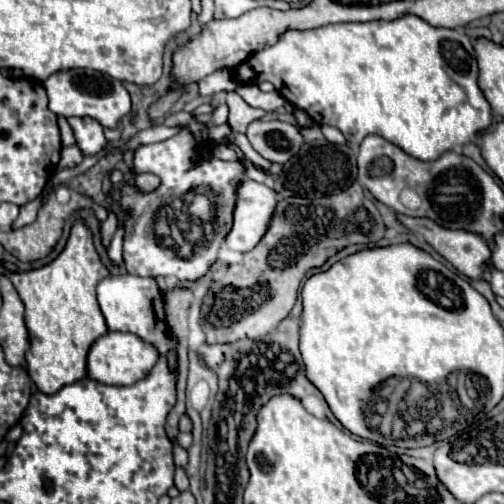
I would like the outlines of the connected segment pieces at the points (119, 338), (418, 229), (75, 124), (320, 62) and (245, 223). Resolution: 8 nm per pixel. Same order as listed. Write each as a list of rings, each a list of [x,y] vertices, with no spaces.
[[[106,333],[98,337],[86,357],[86,377],[104,385],[132,385],[148,375],[158,361],[158,351],[132,333]]]
[[[398,215],[398,219],[412,231],[412,233],[420,233],[446,261],[450,261],[462,275],[466,275],[468,279],[484,279],[484,275],[492,269],[490,267],[490,247],[486,245],[486,241],[476,235],[476,233],[468,233],[468,231],[456,231],[456,229],[444,229],[440,225],[436,225],[430,219],[414,219],[414,217],[406,217],[406,215]]]
[[[74,117],[74,119],[68,119],[68,123],[74,129],[76,143],[78,143],[78,147],[82,149],[84,155],[94,155],[102,147],[106,147],[104,127],[100,123],[94,123],[94,119]]]
[[[404,15],[404,17],[398,17],[394,21],[336,23],[336,25],[316,27],[314,31],[294,31],[294,29],[290,29],[290,31],[284,31],[278,37],[278,43],[274,43],[272,47],[262,49],[262,55],[250,57],[248,59],[248,67],[254,71],[256,81],[260,81],[264,77],[264,81],[270,81],[284,99],[288,99],[298,109],[306,111],[318,125],[338,127],[350,143],[360,143],[366,135],[376,133],[376,135],[382,135],[384,139],[388,139],[390,143],[402,147],[408,155],[414,155],[420,161],[432,161],[432,159],[440,157],[444,151],[454,149],[456,145],[464,145],[464,143],[476,139],[478,137],[478,131],[484,131],[492,123],[490,105],[484,99],[484,93],[480,91],[480,87],[476,83],[476,79],[478,79],[478,67],[476,67],[476,55],[474,55],[470,37],[466,33],[462,33],[462,31],[456,31],[456,29],[432,27],[430,23],[426,23],[424,19],[420,19],[416,15]]]
[[[242,179],[236,185],[236,205],[232,213],[230,235],[222,241],[232,251],[250,251],[266,233],[272,211],[276,207],[276,193],[262,183]]]

